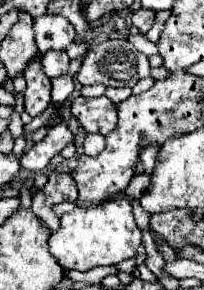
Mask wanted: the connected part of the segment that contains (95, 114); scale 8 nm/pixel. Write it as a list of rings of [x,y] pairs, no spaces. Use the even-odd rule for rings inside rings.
[[[74,98],[70,112],[78,118],[78,122],[84,126],[86,132],[98,132],[98,134],[110,134],[116,128],[116,106],[106,98]]]

